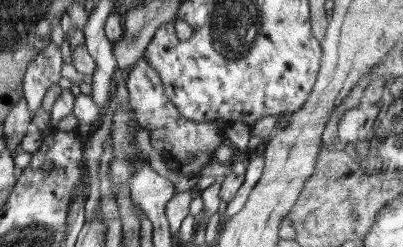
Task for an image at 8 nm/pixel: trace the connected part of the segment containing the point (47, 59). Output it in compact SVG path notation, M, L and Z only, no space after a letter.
M53 41L41 49L27 65L26 73L22 79L22 93L27 99L31 116L41 107L47 89L53 84L58 84L63 66L61 49Z

